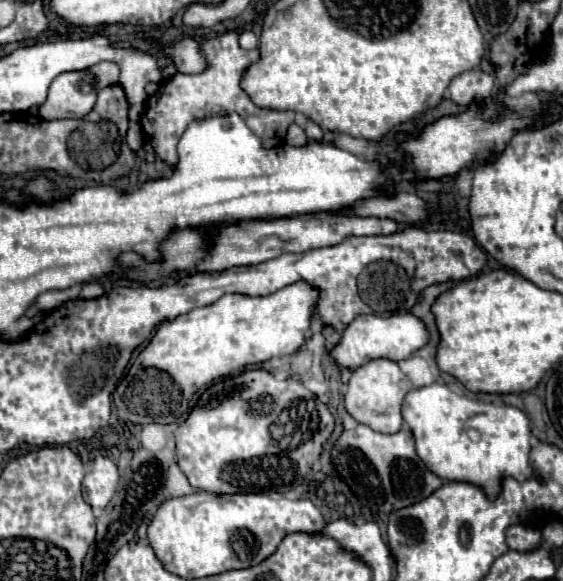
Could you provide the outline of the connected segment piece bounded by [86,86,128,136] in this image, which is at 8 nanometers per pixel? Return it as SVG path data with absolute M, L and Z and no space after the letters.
M108 86L100 90L94 110L86 116L86 122L112 122L118 126L120 136L128 128L128 102L120 86Z

